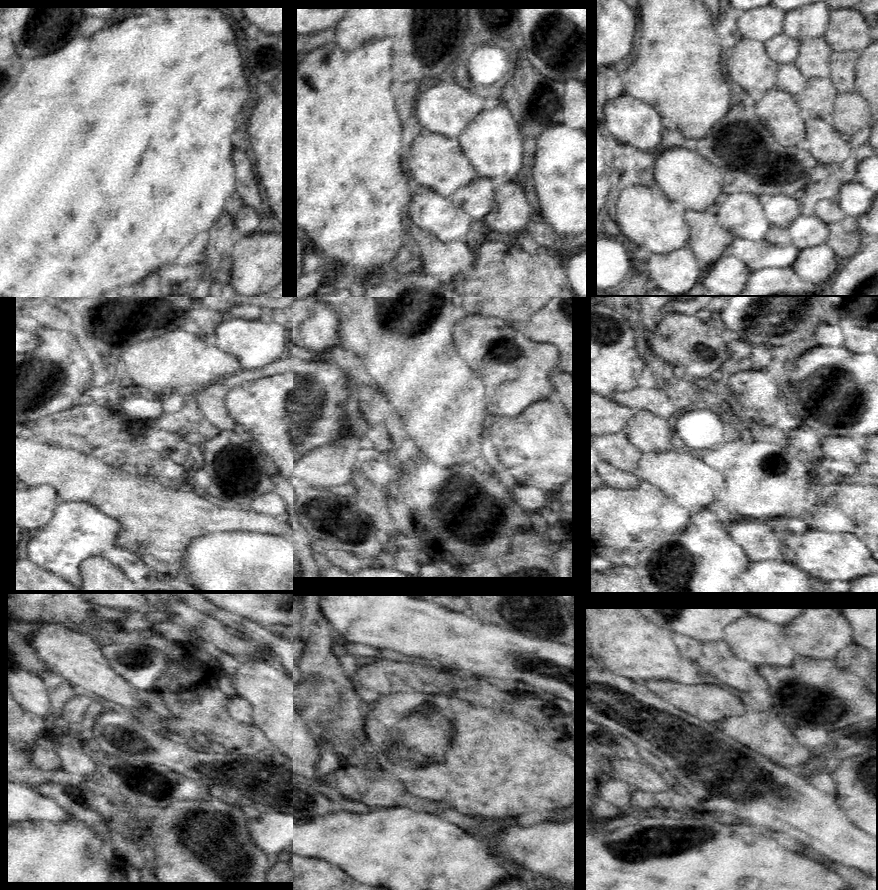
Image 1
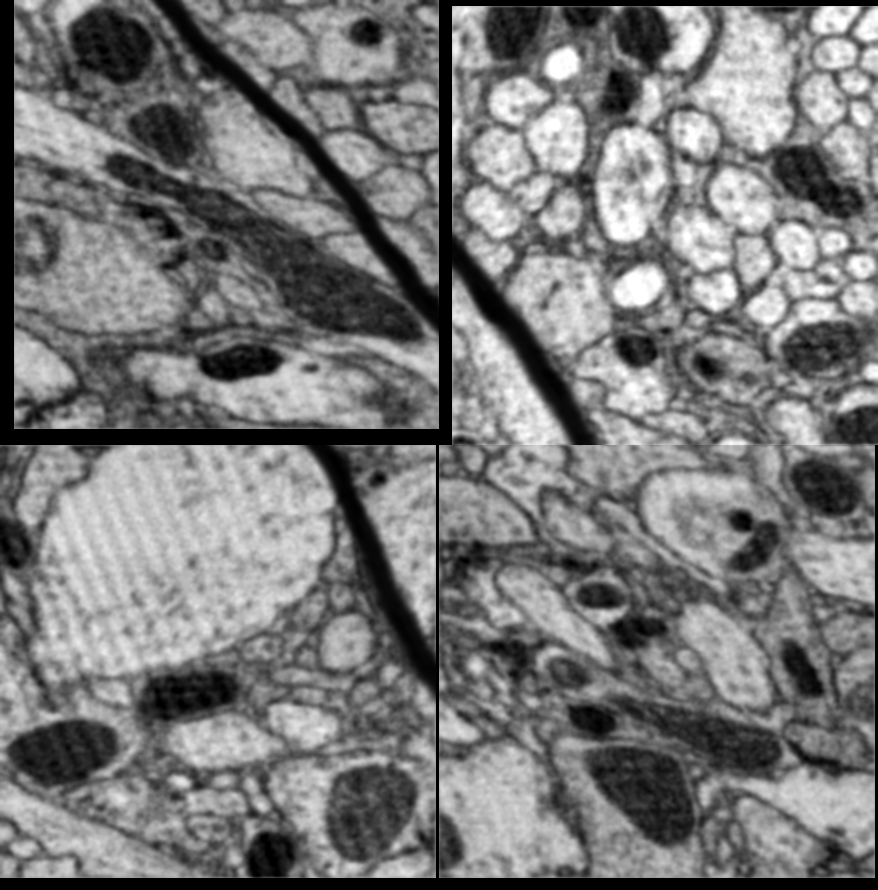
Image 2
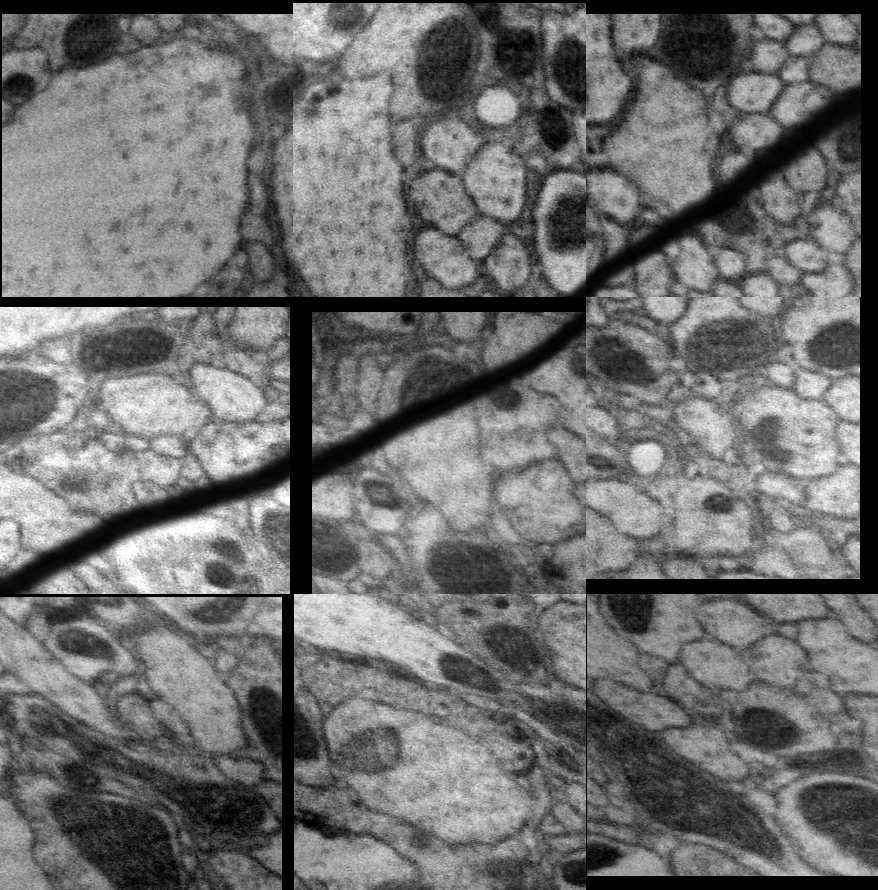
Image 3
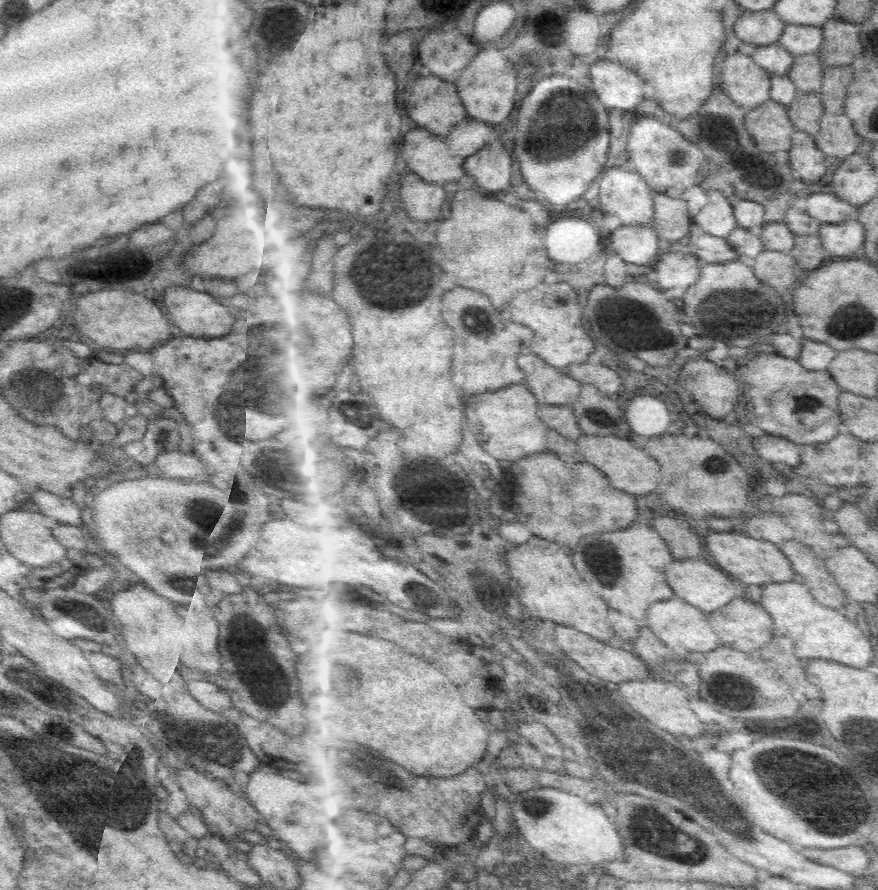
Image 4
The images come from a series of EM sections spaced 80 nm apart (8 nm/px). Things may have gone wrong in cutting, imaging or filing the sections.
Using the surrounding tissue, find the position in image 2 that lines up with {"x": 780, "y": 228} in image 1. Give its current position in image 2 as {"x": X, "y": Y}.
{"x": 834, "y": 258}

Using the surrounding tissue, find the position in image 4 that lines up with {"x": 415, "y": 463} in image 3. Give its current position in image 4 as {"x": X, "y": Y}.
{"x": 388, "y": 383}

